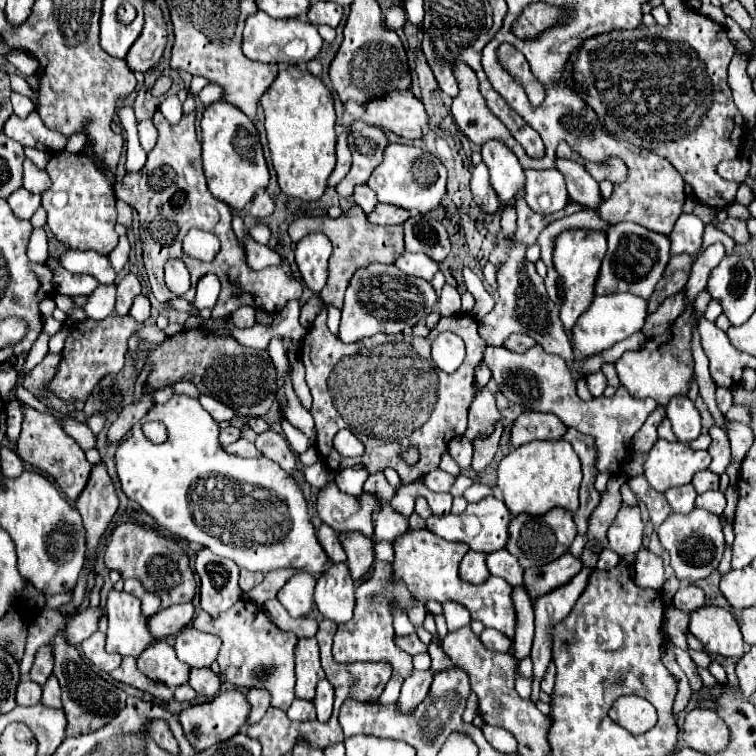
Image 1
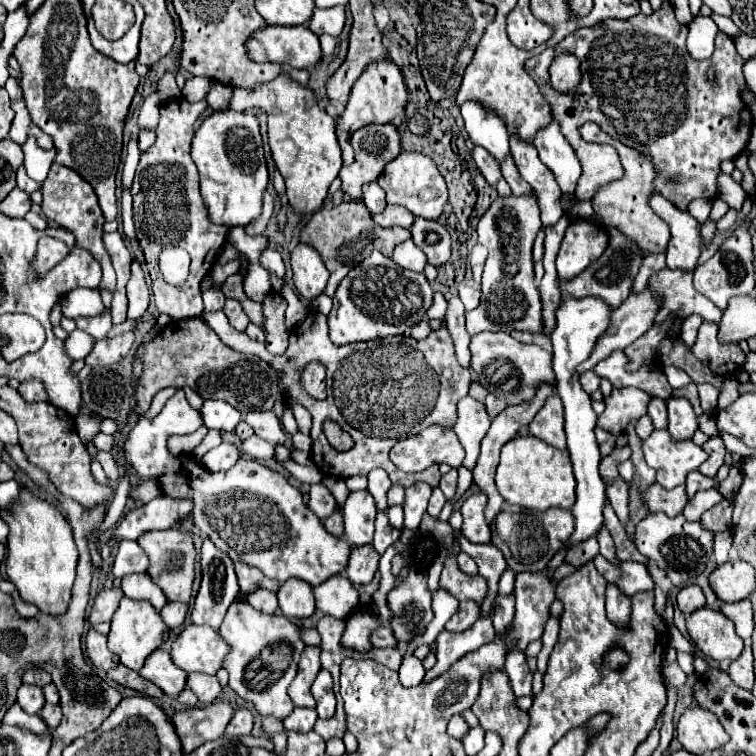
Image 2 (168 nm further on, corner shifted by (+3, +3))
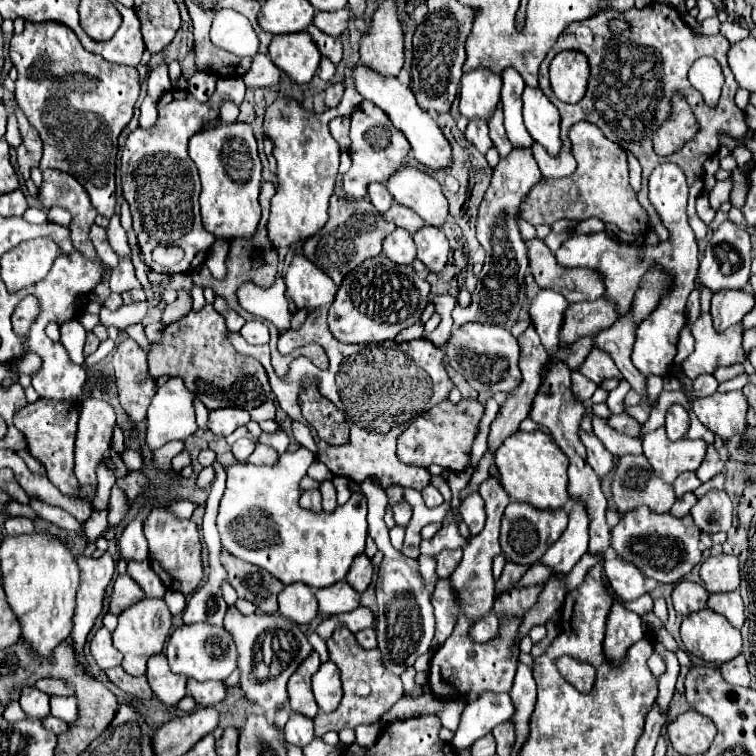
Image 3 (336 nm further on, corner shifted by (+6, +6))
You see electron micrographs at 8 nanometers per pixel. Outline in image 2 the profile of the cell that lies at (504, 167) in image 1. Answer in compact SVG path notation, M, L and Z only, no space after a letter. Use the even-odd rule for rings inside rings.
M468 101L460 109L466 123L466 133L472 139L472 143L488 149L488 153L498 163L502 163L510 155L510 135L500 117L484 111L484 107L476 101Z

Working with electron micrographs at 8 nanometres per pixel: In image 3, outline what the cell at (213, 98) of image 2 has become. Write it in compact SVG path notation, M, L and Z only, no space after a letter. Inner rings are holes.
M225 102L225 106L221 106L221 120L225 124L233 124L237 120L237 114L239 114L239 110L237 110L237 106L233 106L233 102Z

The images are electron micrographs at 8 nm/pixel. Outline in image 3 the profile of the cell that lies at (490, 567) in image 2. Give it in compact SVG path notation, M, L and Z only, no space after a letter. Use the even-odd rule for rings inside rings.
M445 522L441 526L441 530L431 540L421 542L421 554L437 556L441 550L445 550L445 548L461 548L461 546L465 546L465 542L467 540L457 532L457 524L455 522Z

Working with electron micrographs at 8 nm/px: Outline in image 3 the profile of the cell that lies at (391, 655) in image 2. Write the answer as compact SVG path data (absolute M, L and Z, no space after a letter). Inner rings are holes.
M341 628L333 638L327 642L331 662L335 662L341 670L341 682L345 696L339 704L339 708L331 714L319 712L315 716L315 736L323 736L329 730L343 730L343 728L355 728L359 724L375 724L381 720L381 716L403 696L403 684L401 678L393 678L385 666L381 666L381 652L377 648L365 650L357 646L357 640L349 630Z

